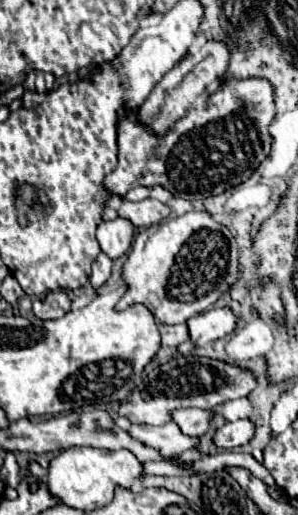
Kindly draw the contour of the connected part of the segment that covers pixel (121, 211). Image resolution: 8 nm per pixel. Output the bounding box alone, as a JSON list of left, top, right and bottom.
[118,198,170,228]

